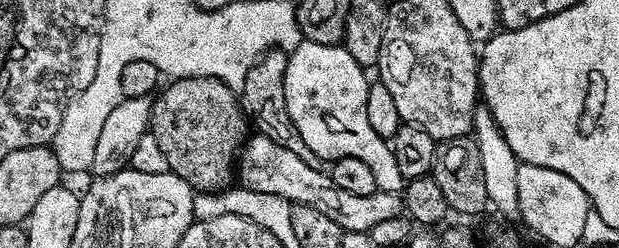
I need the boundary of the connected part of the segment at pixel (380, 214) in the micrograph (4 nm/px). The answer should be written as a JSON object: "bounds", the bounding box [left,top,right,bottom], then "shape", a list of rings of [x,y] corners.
{"bounds":[236,134,404,232],"shape":[[[254,134],[247,139],[240,153],[240,167],[236,172],[241,187],[250,192],[259,192],[269,196],[279,196],[289,200],[291,205],[303,204],[320,210],[340,226],[343,232],[370,232],[372,226],[385,222],[387,218],[403,215],[404,200],[397,192],[373,192],[372,194],[351,194],[349,190],[336,186],[332,182],[329,171],[313,168],[297,154],[292,154],[280,142],[272,142],[272,138]]]}

